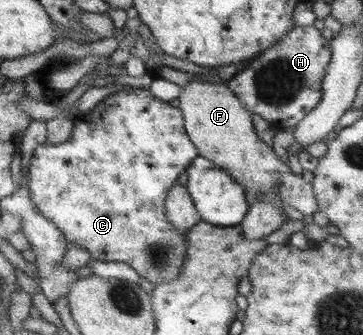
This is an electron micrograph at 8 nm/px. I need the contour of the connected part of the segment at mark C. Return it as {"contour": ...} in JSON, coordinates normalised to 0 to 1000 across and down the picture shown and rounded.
{"contour":[[[347,260],[347,266],[325,272],[325,278],[298,284],[248,337],[226,337],[207,346],[198,403],[176,418],[176,427],[132,427],[127,418],[118,430],[107,430],[83,475],[83,504],[77,504],[72,528],[63,522],[66,537],[61,534],[58,552],[72,546],[85,600],[102,612],[110,639],[179,704],[185,722],[215,725],[215,731],[231,737],[245,749],[253,773],[347,785],[369,800],[391,833],[402,833],[427,851],[441,851],[452,836],[463,842],[463,836],[490,824],[490,812],[507,794],[507,758],[512,758],[512,734],[518,734],[510,719],[510,696],[485,693],[457,657],[457,618],[449,603],[460,588],[463,570],[488,546],[493,522],[515,510],[529,481],[545,466],[548,454],[540,448],[540,433],[529,427],[512,397],[501,334],[488,319],[468,313],[466,304],[430,296],[408,266]]]}

